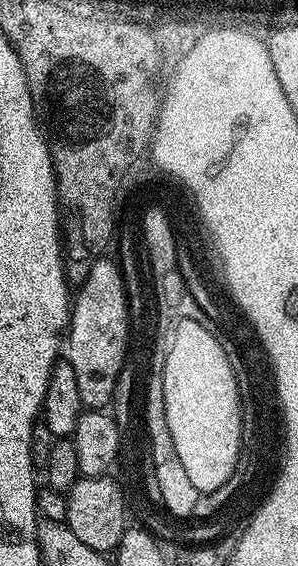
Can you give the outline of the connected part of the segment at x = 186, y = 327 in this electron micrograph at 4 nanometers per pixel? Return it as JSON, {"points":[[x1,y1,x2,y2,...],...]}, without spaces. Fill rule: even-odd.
{"points":[[184,320,174,322,173,328,170,330,170,333,172,332,171,346,166,346,166,357,161,364,163,371,165,419,169,419,169,432,173,434,173,447,177,447,177,456,181,459,181,463,185,467,185,472,189,474,189,479,193,482,193,487,197,487,199,494,217,491,219,487,233,476,234,469,238,465,239,450,242,449,244,440,244,423,242,421,242,407,239,400,238,381,235,378,234,369,230,365,225,351,222,349,218,336,215,333,211,334,207,328,206,324,197,321]]}

